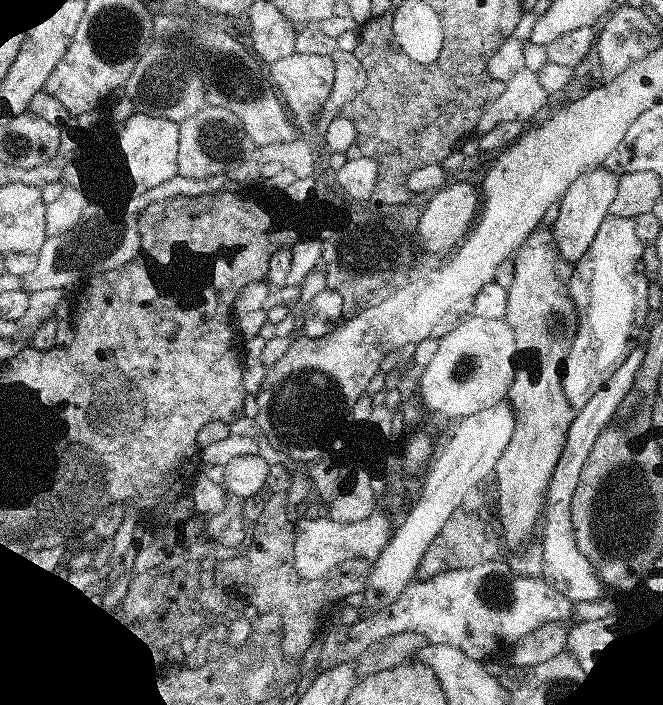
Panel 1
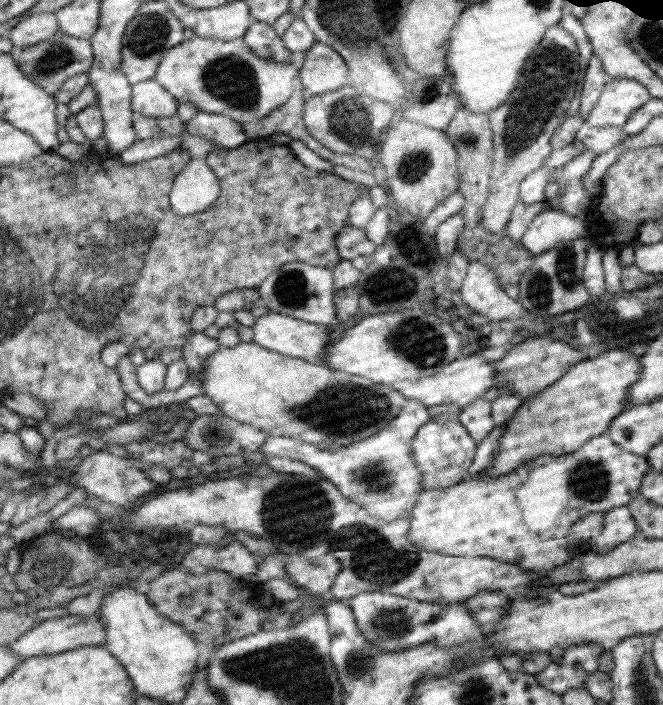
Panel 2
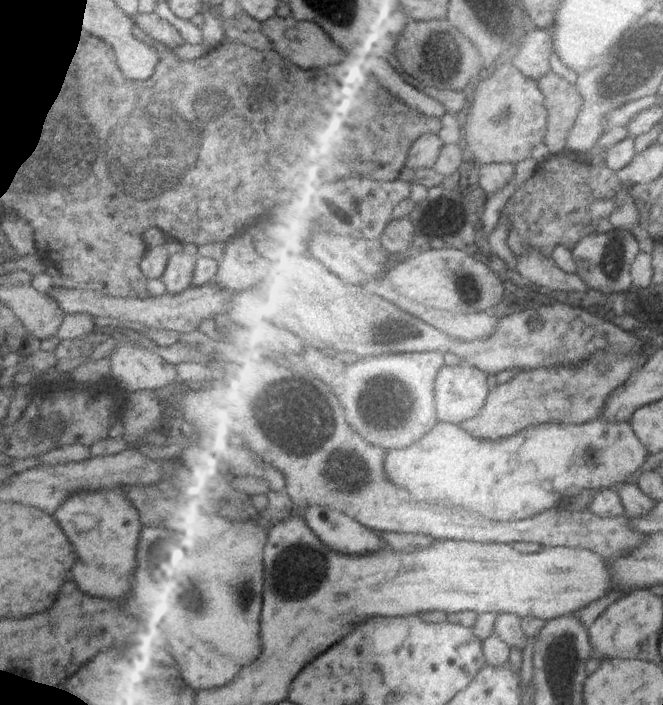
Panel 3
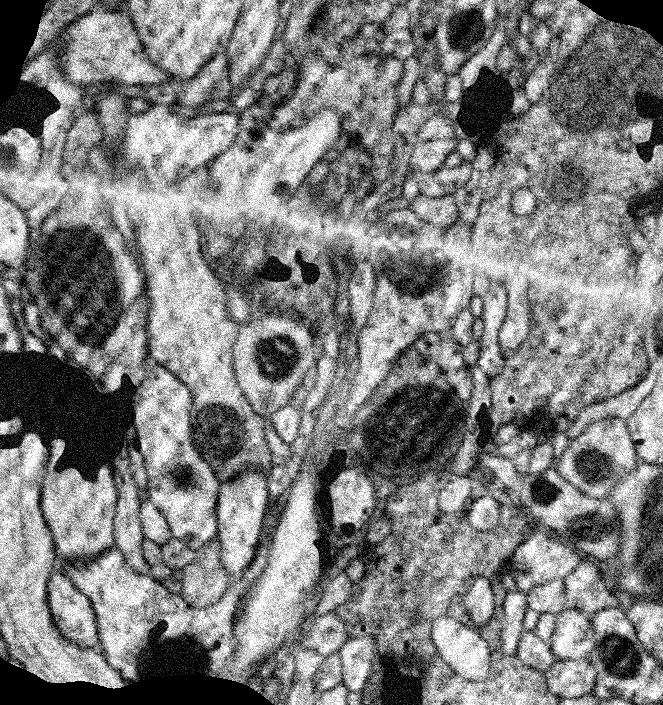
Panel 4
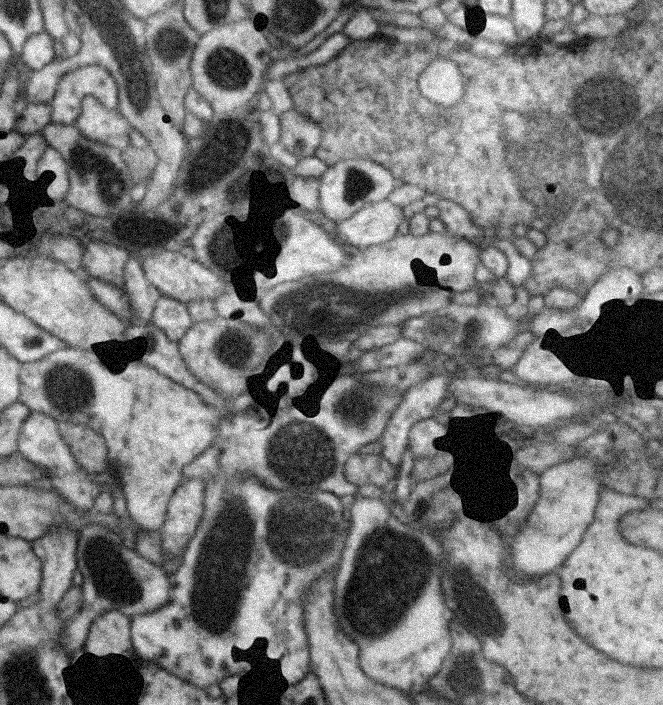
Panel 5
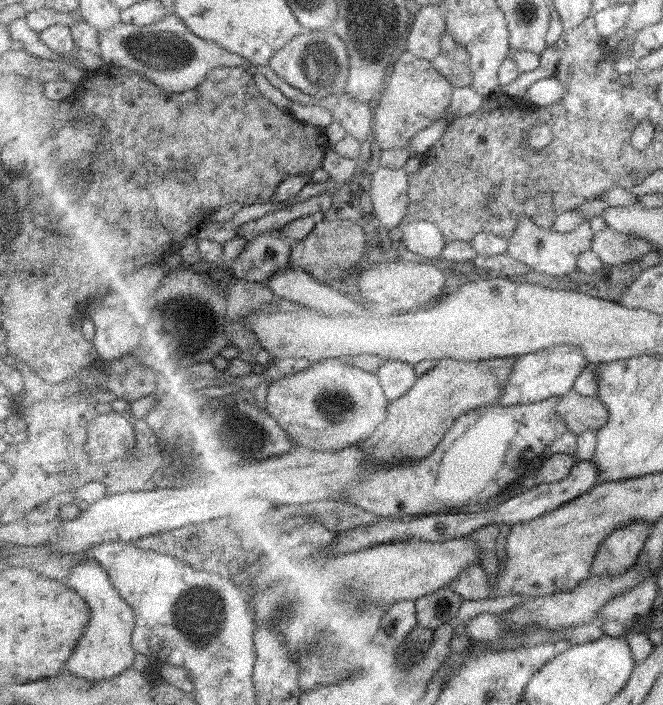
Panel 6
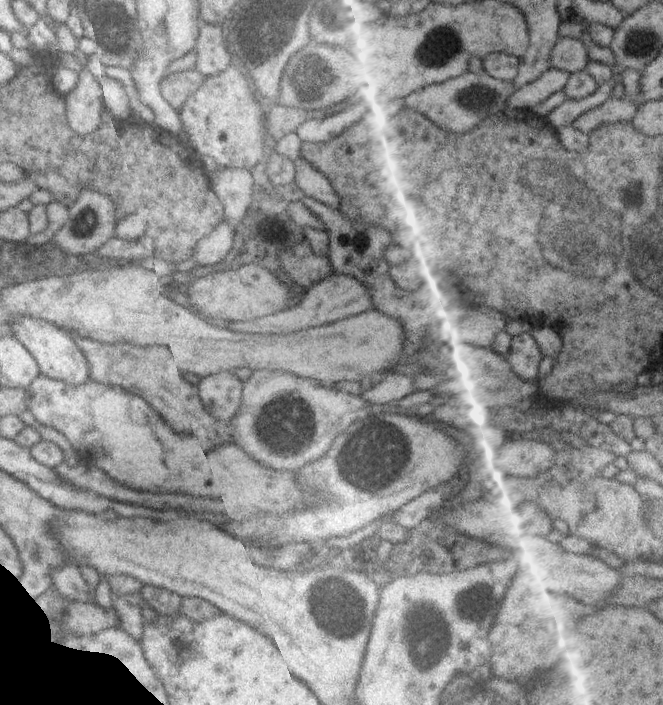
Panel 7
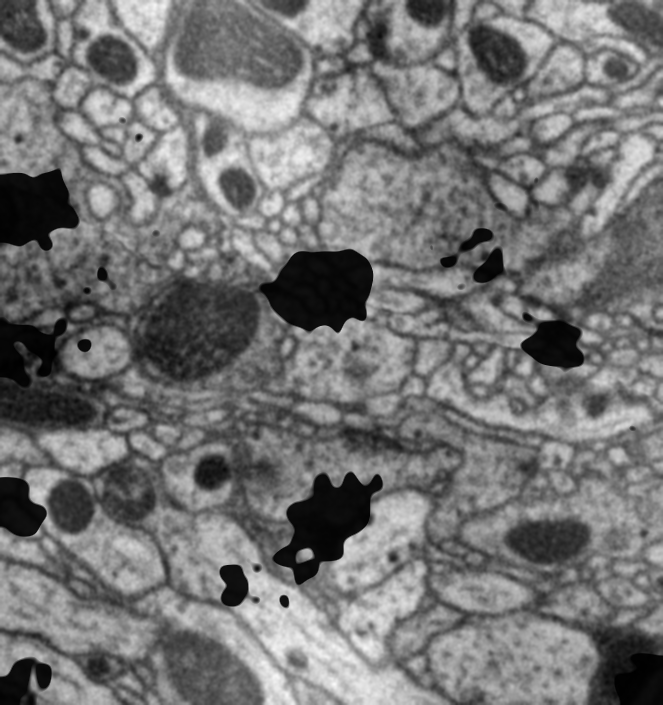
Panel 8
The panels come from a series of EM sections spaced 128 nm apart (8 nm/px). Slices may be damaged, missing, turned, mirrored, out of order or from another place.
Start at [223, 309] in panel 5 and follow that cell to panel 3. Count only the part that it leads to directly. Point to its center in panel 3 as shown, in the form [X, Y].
[391, 400]

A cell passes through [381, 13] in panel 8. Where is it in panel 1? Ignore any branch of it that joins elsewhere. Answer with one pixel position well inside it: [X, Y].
[29, 141]

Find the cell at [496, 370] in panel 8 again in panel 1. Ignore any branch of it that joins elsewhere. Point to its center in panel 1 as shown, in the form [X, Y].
[246, 475]

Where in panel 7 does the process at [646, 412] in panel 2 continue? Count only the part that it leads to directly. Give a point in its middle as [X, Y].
[17, 369]

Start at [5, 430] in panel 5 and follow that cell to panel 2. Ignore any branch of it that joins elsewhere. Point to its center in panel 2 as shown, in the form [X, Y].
[653, 522]

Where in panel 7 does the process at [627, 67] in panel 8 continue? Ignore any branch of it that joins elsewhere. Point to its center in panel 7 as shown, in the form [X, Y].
[639, 37]

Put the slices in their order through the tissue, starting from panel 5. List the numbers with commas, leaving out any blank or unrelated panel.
5, 2, 3, 7, 6, 1, 4, 8

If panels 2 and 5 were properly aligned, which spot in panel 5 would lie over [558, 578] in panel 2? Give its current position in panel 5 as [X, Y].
[125, 487]

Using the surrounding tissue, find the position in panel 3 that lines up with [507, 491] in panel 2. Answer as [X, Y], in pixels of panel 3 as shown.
[506, 442]

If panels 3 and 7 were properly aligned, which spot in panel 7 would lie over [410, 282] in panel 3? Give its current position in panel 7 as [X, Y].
[293, 299]

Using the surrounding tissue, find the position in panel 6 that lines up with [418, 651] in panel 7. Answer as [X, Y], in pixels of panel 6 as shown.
[201, 643]

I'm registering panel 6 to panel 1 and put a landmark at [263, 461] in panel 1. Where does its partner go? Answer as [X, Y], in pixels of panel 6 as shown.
[136, 345]

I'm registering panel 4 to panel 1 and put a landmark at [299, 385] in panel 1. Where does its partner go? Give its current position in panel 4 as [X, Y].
[432, 272]

